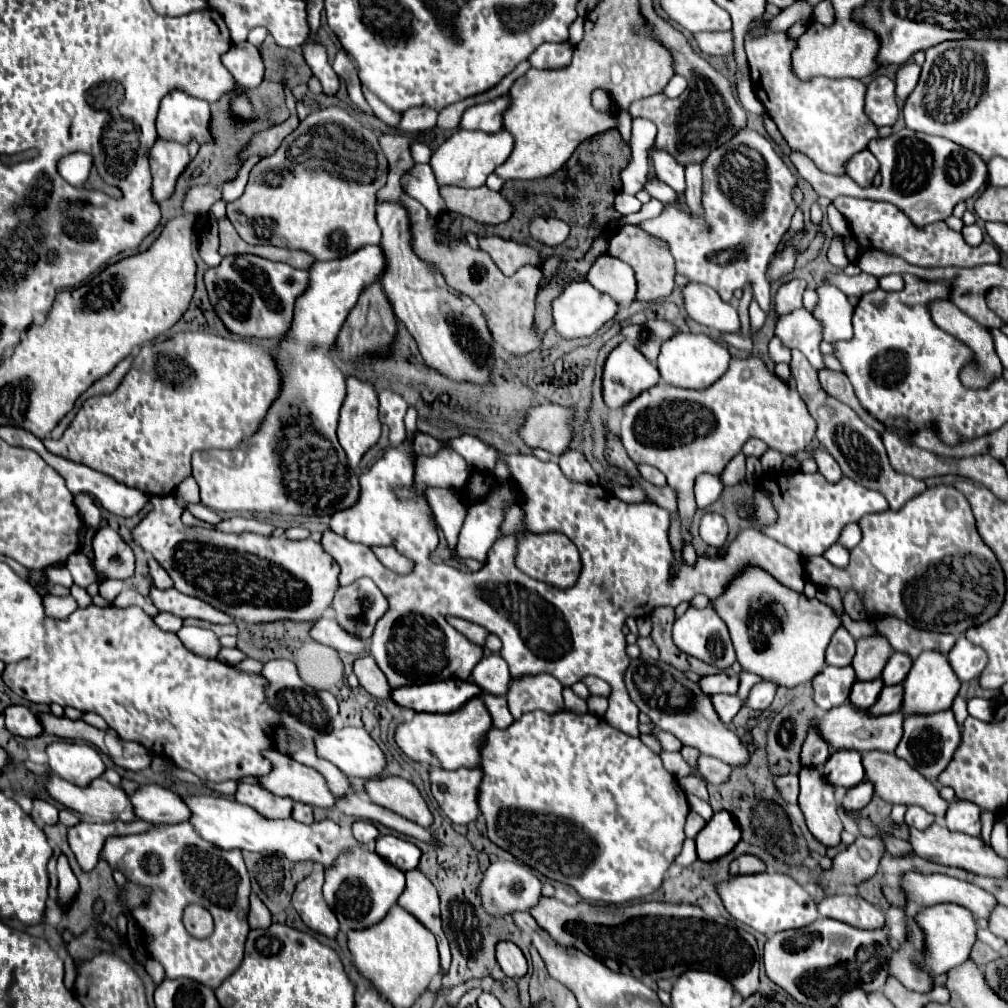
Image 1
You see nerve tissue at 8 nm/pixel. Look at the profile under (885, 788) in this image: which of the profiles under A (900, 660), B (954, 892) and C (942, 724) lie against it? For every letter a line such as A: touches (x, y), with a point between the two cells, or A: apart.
A: apart
B: apart
C: touches (912, 767)

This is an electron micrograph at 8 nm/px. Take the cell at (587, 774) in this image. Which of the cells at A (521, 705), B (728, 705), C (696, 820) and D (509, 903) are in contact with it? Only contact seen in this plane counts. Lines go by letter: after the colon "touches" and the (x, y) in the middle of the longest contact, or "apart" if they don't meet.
A: touches (539, 710)
B: apart
C: touches (685, 824)
D: touches (534, 872)

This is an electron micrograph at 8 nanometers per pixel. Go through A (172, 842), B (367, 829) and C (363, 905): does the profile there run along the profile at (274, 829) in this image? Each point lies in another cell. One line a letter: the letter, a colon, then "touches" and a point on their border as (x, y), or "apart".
A: touches (210, 841)
B: touches (358, 840)
C: touches (342, 858)

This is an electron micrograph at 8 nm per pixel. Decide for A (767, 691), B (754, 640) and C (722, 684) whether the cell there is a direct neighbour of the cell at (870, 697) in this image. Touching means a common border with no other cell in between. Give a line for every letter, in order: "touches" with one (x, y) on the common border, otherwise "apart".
A: apart
B: apart
C: apart

